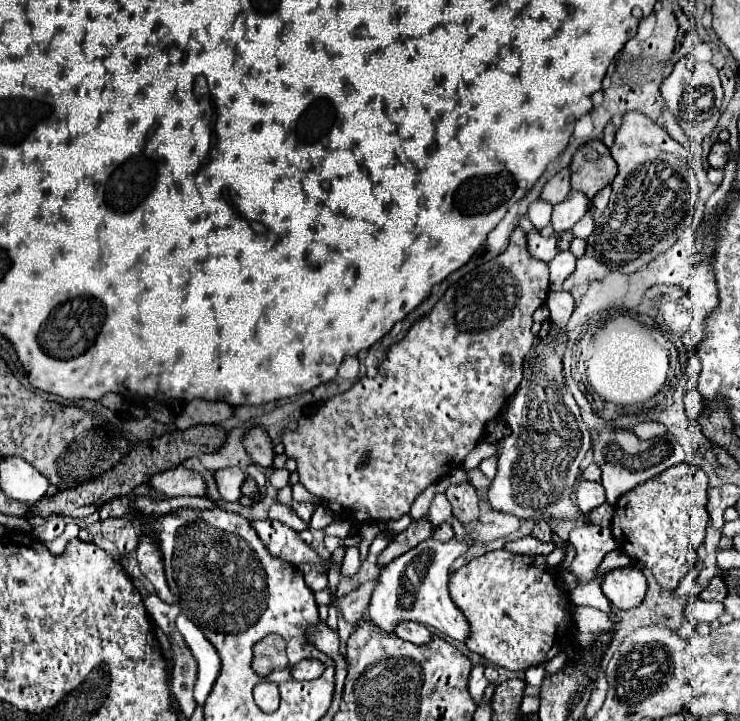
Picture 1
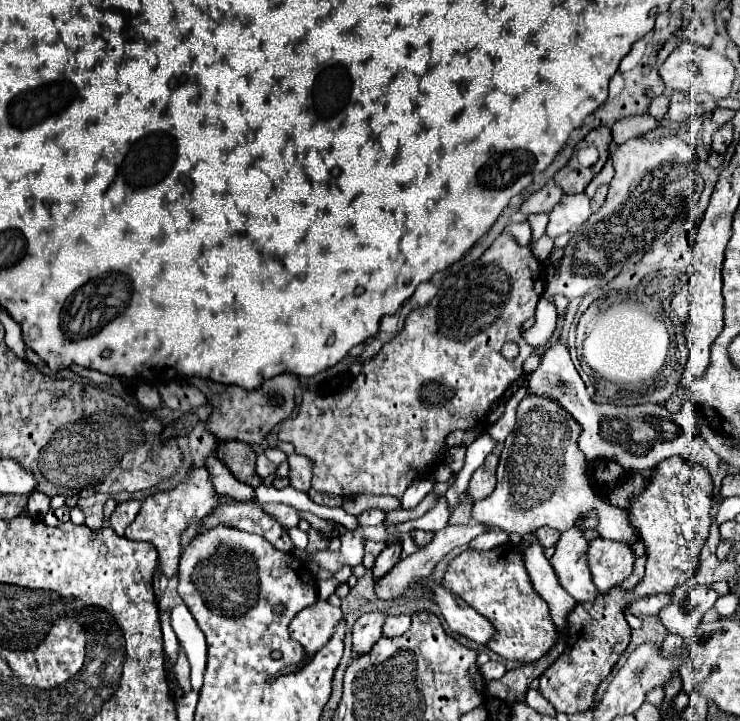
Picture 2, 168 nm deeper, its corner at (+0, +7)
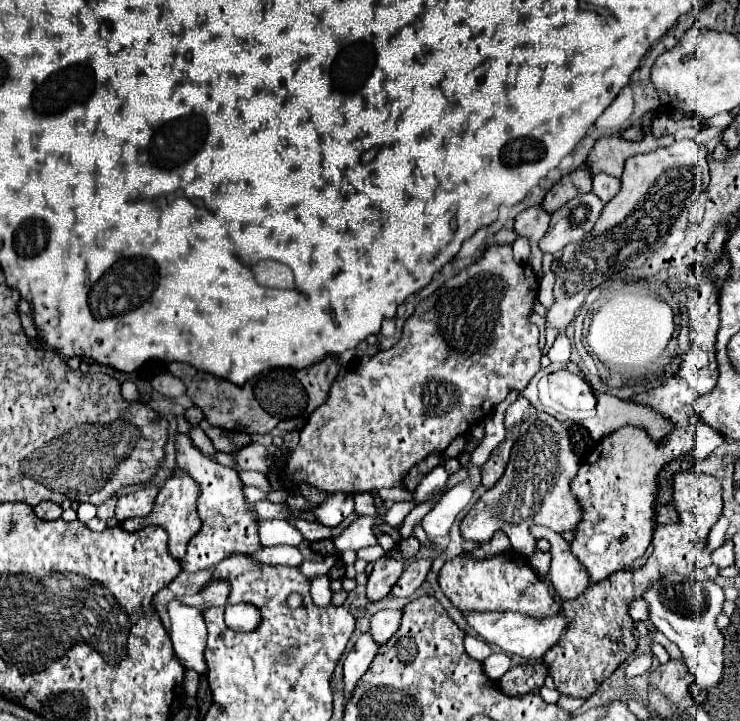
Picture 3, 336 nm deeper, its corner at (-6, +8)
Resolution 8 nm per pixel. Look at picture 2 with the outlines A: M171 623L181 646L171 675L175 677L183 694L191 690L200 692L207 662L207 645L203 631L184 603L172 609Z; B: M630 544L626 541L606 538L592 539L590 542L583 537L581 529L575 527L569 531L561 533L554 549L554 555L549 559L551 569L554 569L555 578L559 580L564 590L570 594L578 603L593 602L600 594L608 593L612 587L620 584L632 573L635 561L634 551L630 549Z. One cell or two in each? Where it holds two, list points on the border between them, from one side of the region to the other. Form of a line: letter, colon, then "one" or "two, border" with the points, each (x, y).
A: two, border (180, 647), (189, 665), (192, 689)
B: two, border (589, 542), (585, 550), (586, 564), (593, 584), (601, 593)

